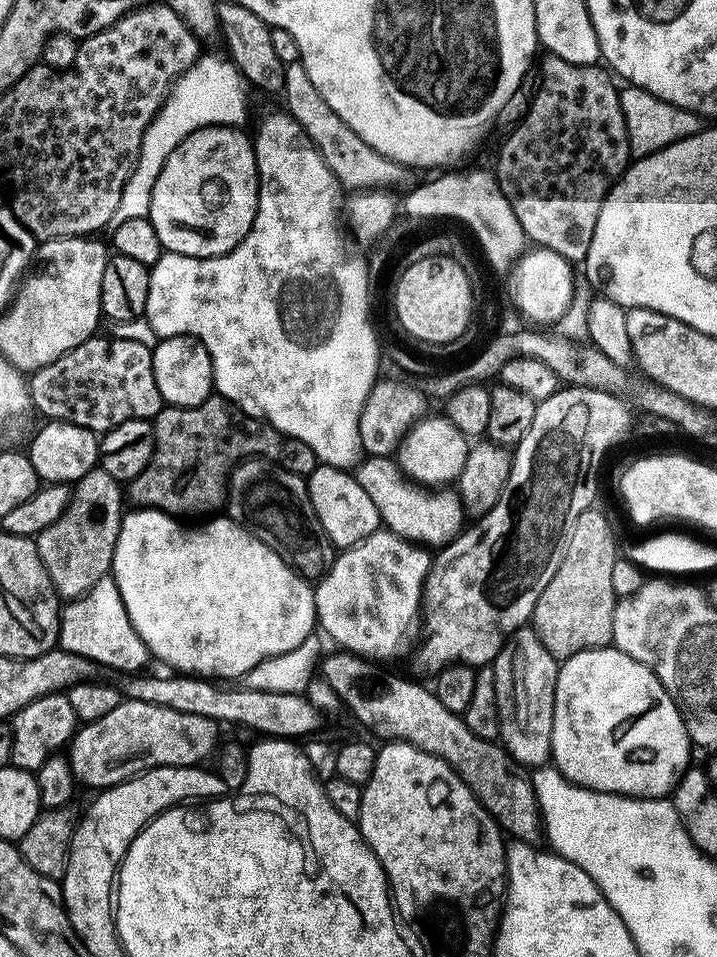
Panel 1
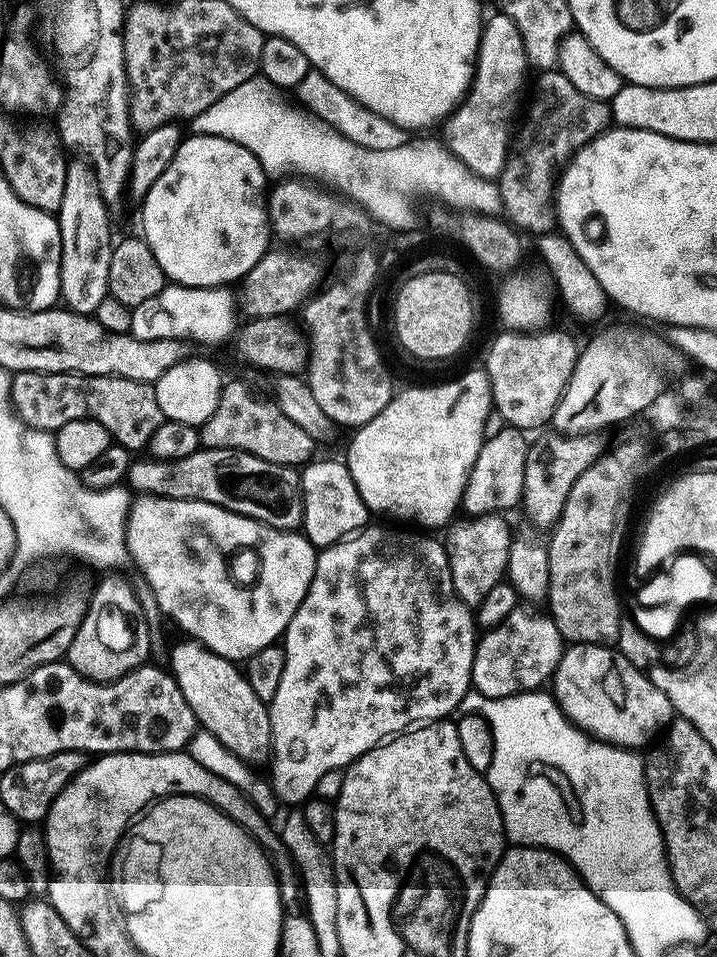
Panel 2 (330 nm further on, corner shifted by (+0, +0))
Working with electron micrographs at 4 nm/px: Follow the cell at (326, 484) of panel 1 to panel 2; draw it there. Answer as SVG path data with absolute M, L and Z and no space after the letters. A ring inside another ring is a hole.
M313 459L303 465L300 489L304 492L303 535L307 536L317 550L328 548L365 527L369 523L370 511L359 496L355 480L345 461Z

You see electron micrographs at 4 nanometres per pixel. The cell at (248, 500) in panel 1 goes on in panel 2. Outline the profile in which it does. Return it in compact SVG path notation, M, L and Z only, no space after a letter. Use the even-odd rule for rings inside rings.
M201 447L194 454L177 460L154 460L151 458L133 459L128 467L126 484L129 489L140 494L165 496L175 500L201 500L222 506L234 514L242 514L262 522L268 528L277 528L283 532L297 531L304 523L304 492L300 489L301 473L295 468L278 466L266 462L249 452L240 452L236 448Z

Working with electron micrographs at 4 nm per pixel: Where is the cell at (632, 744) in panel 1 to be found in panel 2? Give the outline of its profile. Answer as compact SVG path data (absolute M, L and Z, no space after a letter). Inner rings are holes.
M573 644L565 647L550 688L560 709L581 732L618 748L640 750L643 744L651 745L656 732L657 736L663 733L674 719L670 698L612 646Z

